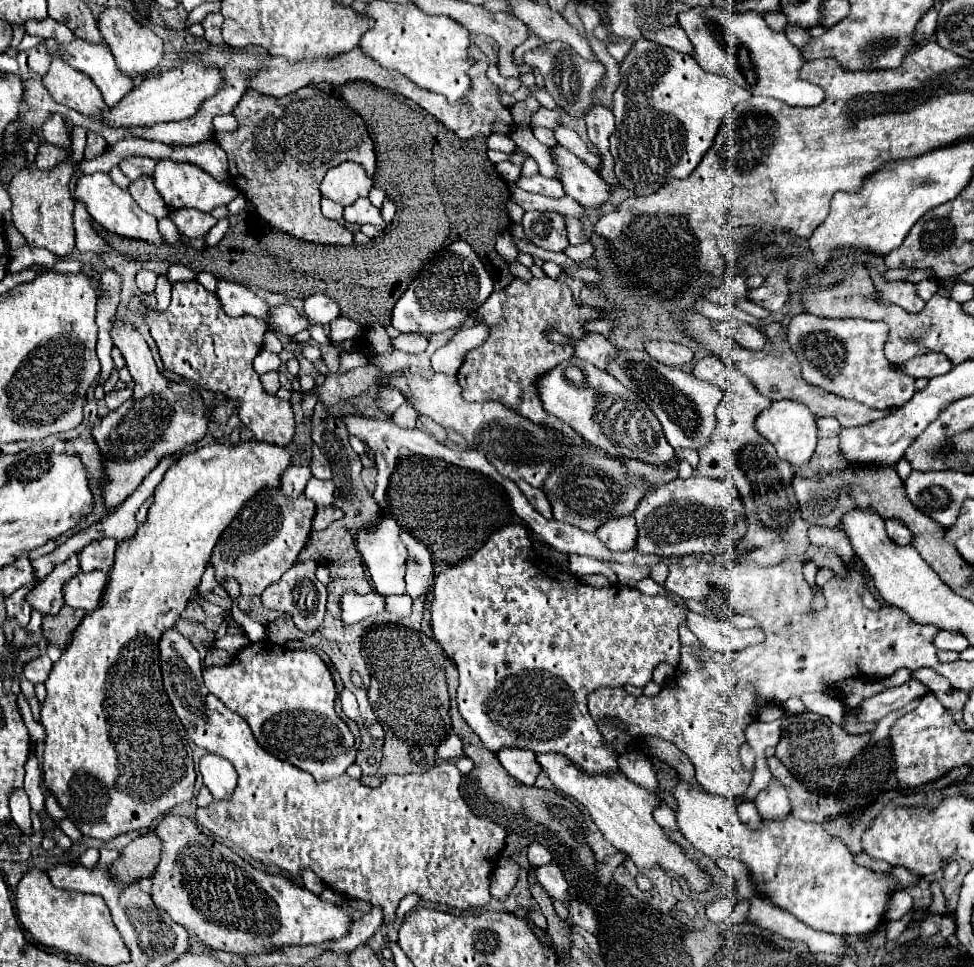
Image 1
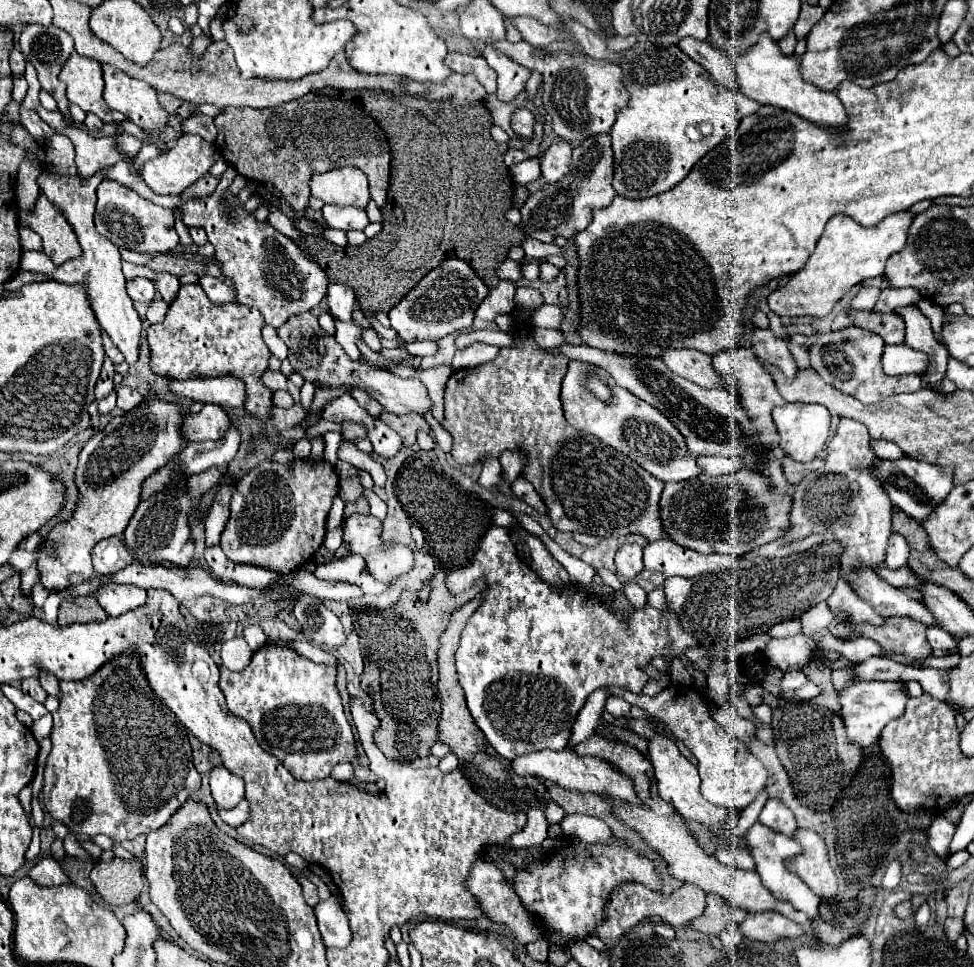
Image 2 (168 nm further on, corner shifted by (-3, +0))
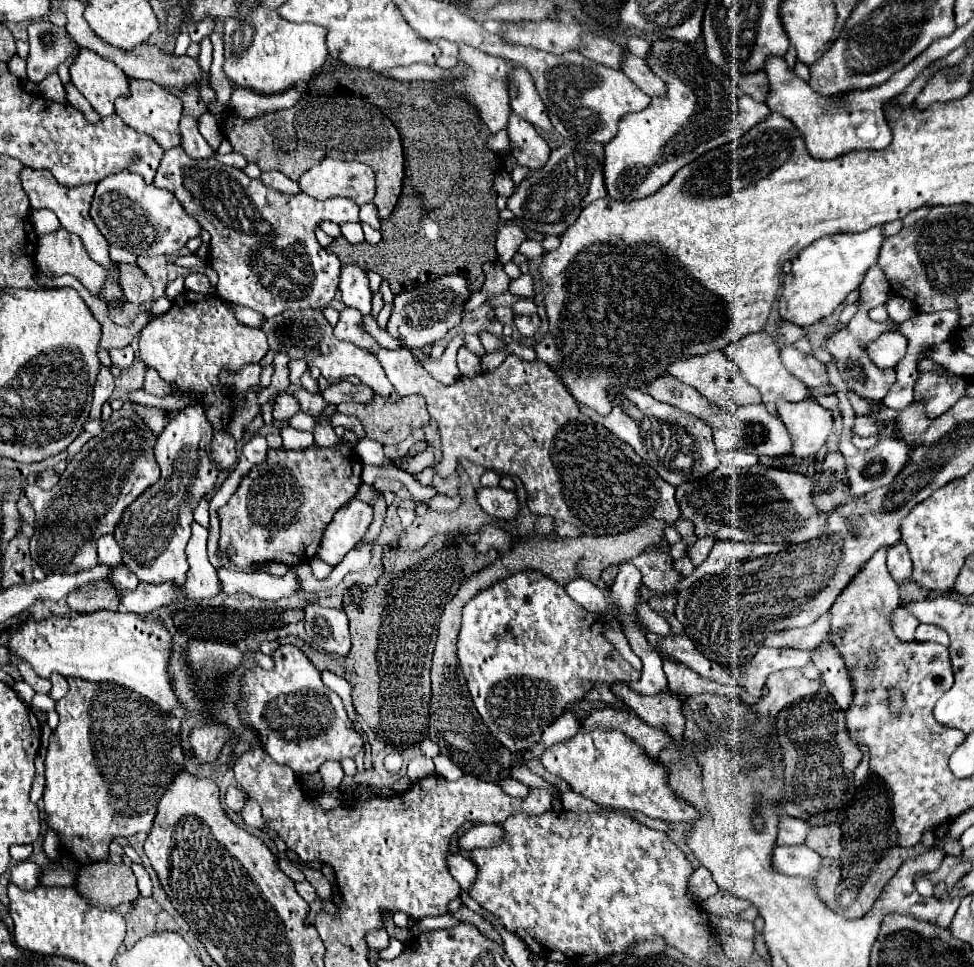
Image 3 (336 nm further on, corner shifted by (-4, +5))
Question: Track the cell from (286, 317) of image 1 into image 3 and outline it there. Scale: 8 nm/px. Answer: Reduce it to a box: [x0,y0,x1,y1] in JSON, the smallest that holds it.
[154,147,360,317]

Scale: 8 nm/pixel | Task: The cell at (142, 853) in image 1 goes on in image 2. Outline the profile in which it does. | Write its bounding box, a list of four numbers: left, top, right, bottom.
[89,858,145,906]

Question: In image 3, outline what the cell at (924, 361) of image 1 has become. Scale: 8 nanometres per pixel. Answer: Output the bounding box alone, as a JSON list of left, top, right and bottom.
[866,333,908,369]

